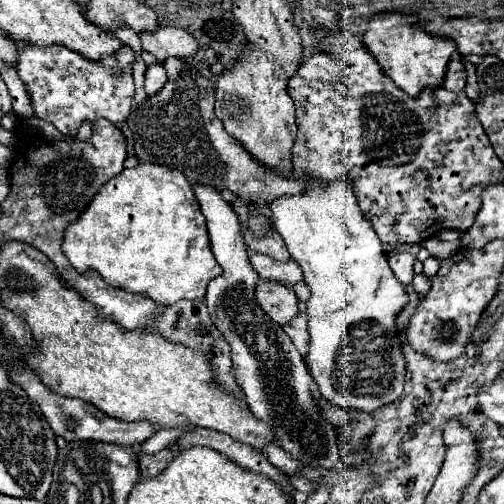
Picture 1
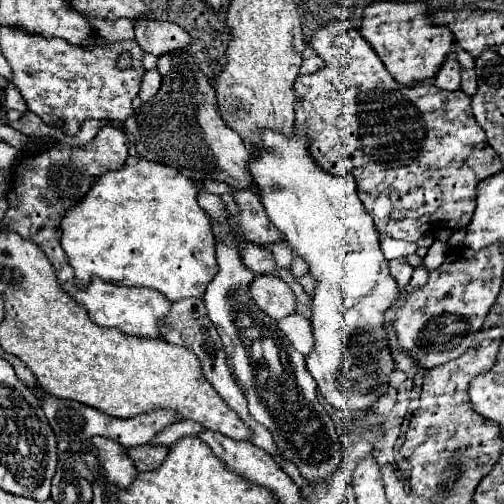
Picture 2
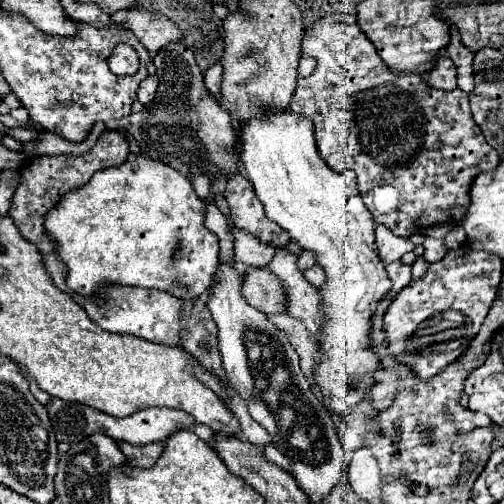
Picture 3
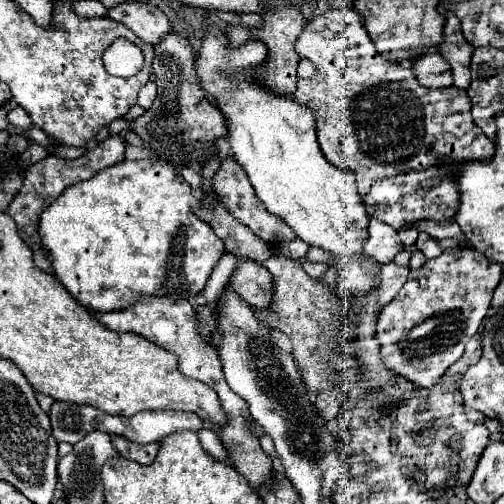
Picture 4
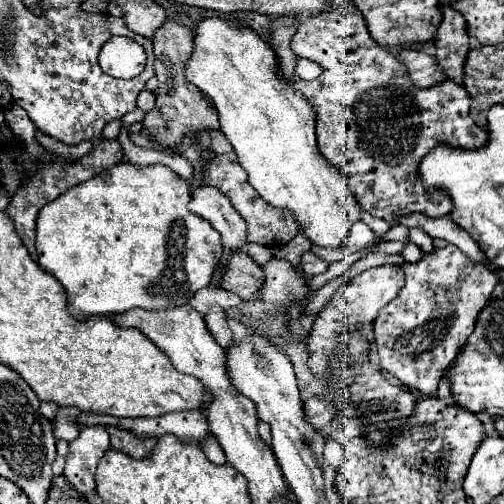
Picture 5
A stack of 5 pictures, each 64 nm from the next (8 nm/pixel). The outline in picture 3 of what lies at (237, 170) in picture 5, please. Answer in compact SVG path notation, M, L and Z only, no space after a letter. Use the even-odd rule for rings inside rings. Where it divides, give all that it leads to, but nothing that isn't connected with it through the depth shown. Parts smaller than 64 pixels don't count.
M236 172L230 178L226 178L226 188L222 194L226 196L230 218L238 228L252 232L270 246L284 246L290 242L288 232L276 226L276 222L268 220L264 206L256 198L254 188L244 174Z

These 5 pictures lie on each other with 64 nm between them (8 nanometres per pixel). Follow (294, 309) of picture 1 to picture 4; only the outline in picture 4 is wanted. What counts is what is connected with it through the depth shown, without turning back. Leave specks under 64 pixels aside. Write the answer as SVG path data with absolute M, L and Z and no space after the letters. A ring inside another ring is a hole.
M240 258L228 284L228 290L234 290L244 302L254 308L268 308L272 300L272 276L270 272L254 260Z

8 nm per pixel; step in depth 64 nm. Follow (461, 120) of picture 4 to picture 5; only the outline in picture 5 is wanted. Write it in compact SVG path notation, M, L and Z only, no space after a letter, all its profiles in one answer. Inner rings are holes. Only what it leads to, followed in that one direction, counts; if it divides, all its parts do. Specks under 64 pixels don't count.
M356 6L320 12L298 22L290 48L300 58L324 64L320 78L302 80L296 76L294 88L306 96L316 112L320 152L336 170L348 176L360 208L384 220L392 220L392 214L400 208L428 216L450 214L452 202L448 196L410 190L410 180L416 176L424 154L436 144L478 148L486 142L486 130L470 118L468 92L452 80L428 90L416 88L398 58L372 40ZM370 90L374 94L368 94Z

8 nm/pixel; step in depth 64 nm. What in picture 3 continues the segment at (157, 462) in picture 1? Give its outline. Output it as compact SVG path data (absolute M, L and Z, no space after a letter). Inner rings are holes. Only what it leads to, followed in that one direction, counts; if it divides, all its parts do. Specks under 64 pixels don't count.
M118 442L118 448L126 456L126 462L128 464L138 466L138 468L152 468L156 464L156 460L160 458L164 444L134 446L134 444L126 444L126 442Z

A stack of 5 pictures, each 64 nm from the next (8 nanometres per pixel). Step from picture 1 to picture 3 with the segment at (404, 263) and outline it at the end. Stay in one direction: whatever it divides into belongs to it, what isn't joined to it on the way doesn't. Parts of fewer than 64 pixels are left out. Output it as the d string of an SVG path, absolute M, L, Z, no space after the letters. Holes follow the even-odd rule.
M392 262L386 266L386 272L388 272L388 278L392 280L392 290L390 290L392 296L410 284L410 266L400 264L400 262Z

